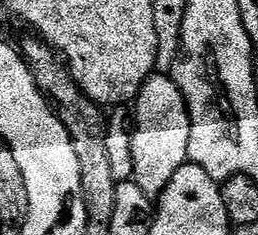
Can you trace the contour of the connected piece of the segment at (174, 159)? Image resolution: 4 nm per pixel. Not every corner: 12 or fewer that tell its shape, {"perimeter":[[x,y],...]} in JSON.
{"perimeter":[[166,74],[134,100],[134,186],[158,197],[188,162],[191,115]]}

